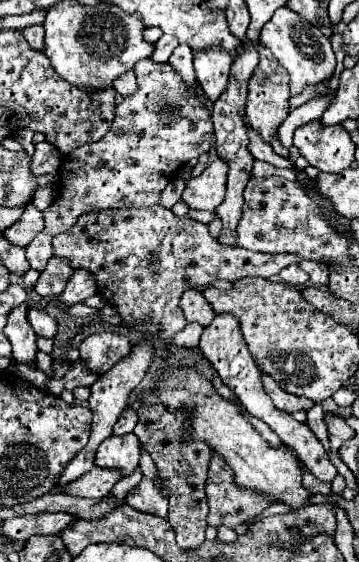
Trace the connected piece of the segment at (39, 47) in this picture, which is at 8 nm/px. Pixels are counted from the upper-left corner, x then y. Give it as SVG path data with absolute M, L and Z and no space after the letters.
M29 27L29 31L23 31L27 43L35 49L35 51L43 51L45 47L45 31L43 27Z

